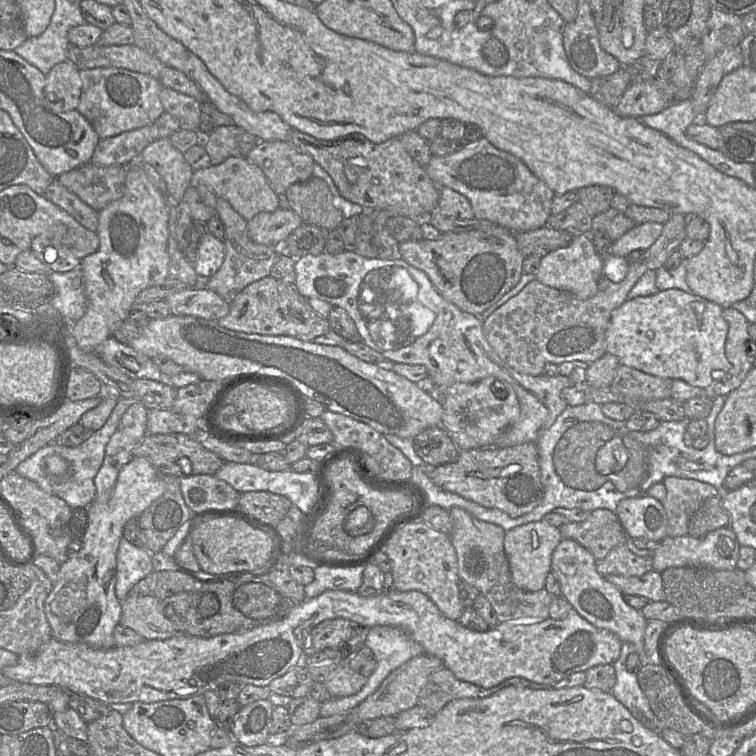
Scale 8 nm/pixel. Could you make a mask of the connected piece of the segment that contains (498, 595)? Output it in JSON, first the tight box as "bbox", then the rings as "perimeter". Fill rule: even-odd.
{"bbox":[449,507,554,621],"perimeter":[[[459,507],[450,510],[453,529],[449,535],[458,559],[461,580],[476,587],[490,601],[498,621],[542,621],[550,617],[549,608],[554,598],[547,589],[529,592],[519,588],[512,579],[504,550],[506,531],[499,525],[477,519]]]}

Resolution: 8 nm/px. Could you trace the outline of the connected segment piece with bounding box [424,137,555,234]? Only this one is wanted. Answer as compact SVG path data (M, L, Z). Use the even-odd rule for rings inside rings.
M485 137L459 148L450 155L432 156L424 168L439 188L449 187L467 197L476 218L489 220L513 233L541 228L547 225L547 220L552 214L551 205L555 194L549 186L535 176L521 159L496 148Z

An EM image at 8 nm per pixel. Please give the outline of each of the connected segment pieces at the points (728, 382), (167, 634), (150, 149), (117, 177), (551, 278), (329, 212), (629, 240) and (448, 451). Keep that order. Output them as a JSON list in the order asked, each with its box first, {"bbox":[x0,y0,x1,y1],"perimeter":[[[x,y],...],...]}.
[{"bbox":[704,306,753,398],"perimeter":[[[732,306],[723,307],[723,317],[728,323],[728,334],[725,342],[725,356],[731,364],[730,376],[718,379],[704,393],[715,398],[727,396],[738,388],[747,373],[753,367],[750,355],[747,355],[747,342],[749,339],[749,322],[742,313]]]},{"bbox":[120,594,181,640],"perimeter":[[[152,594],[128,596],[122,601],[120,624],[131,628],[146,640],[164,640],[181,633],[164,615],[162,601]]]},{"bbox":[142,138,194,205],"perimeter":[[[161,138],[145,147],[142,156],[166,182],[169,200],[175,205],[179,204],[194,173],[184,153],[176,149],[169,138]]]},{"bbox":[57,162,128,211],"perimeter":[[[89,162],[59,175],[57,181],[97,211],[125,194],[128,165],[97,166]]]},{"bbox":[535,234,604,299],"perimeter":[[[575,234],[566,247],[542,257],[535,279],[551,288],[570,292],[579,299],[588,299],[598,290],[599,280],[603,276],[603,265],[604,260],[596,253],[590,234]]]},{"bbox":[286,177,343,231],"perimeter":[[[318,177],[290,185],[286,197],[303,224],[315,225],[325,231],[338,229],[343,221],[342,212],[334,205],[327,183]]]},{"bbox":[612,222,663,257],"perimeter":[[[646,222],[635,225],[612,244],[612,254],[626,257],[632,251],[649,249],[661,235],[663,224]]]},{"bbox":[413,423,460,467],"perimeter":[[[443,423],[421,431],[413,438],[413,444],[417,455],[429,467],[454,462],[460,453]]]}]

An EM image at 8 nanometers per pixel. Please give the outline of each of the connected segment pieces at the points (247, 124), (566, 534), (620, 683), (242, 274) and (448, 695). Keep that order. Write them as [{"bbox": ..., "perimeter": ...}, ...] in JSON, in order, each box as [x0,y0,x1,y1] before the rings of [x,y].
[{"bbox":[189,51,292,142],"perimeter":[[[191,51],[189,60],[191,63],[191,78],[203,91],[205,99],[212,102],[218,110],[230,116],[236,126],[245,129],[260,141],[289,142],[292,128],[277,113],[272,111],[255,112],[251,110],[241,99],[228,92],[220,81],[210,73],[204,62]]]},{"bbox":[560,509,627,561],"perimeter":[[[596,509],[582,522],[567,522],[562,525],[560,532],[563,538],[573,539],[589,550],[596,561],[604,559],[615,547],[626,545],[627,534],[624,531],[616,513],[607,509]]]},{"bbox":[611,642,665,731],"perimeter":[[[623,642],[619,658],[613,663],[616,673],[616,683],[611,694],[624,705],[630,713],[646,727],[658,731],[665,729],[656,715],[651,710],[647,698],[643,694],[635,673],[626,668],[626,659],[635,652],[635,646],[630,642]]]},{"bbox":[201,199,281,300],"perimeter":[[[217,199],[216,215],[225,229],[225,257],[218,271],[201,285],[216,292],[224,300],[232,300],[251,283],[270,275],[281,249],[254,242],[248,234],[247,222],[226,200]]]},{"bbox":[418,667,506,712],"perimeter":[[[444,667],[433,673],[418,697],[418,704],[439,712],[450,701],[460,698],[485,698],[506,686],[503,681],[492,688],[483,688],[458,679],[454,673]]]}]

